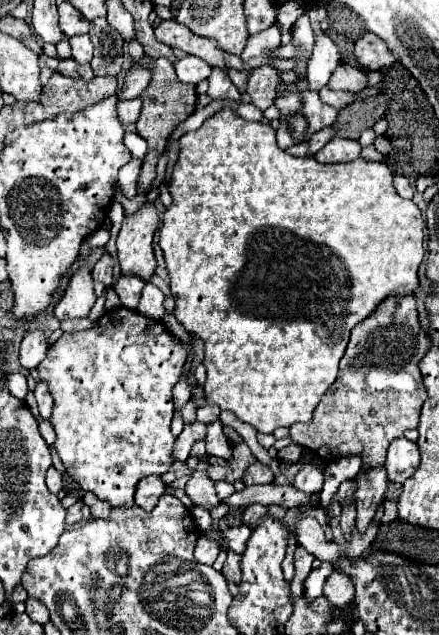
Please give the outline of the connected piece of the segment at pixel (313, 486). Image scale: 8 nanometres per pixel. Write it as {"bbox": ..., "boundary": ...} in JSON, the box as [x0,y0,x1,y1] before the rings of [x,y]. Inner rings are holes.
{"bbox":[292,463,324,495],"boundary":[[[324,463],[320,467],[316,467],[316,465],[304,465],[298,471],[298,475],[296,475],[296,479],[294,479],[292,485],[298,491],[310,495],[310,493],[320,491],[322,489],[322,483],[324,483]]]}

